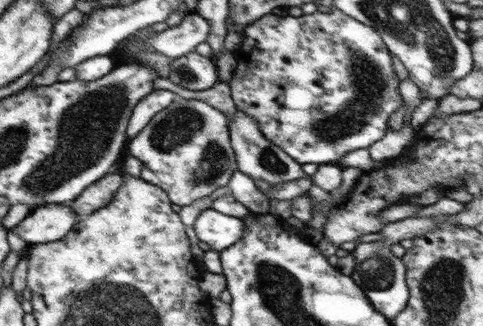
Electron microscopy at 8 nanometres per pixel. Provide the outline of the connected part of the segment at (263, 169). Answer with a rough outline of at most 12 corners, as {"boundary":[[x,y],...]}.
{"boundary":[[237,110],[229,135],[237,170],[277,185],[307,176],[302,165]]}

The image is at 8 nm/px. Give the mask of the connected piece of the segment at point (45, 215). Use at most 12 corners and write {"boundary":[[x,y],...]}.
{"boundary":[[65,204],[35,207],[11,228],[31,245],[59,241],[78,222]]}

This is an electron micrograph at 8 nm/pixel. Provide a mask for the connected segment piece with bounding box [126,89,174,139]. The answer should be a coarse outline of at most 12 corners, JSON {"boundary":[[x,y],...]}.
{"boundary":[[154,89],[133,108],[126,134],[134,138],[174,100]]}

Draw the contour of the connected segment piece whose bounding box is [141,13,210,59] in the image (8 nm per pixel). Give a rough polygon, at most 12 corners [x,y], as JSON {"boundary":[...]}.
{"boundary":[[188,13],[178,26],[141,42],[172,59],[194,52],[208,21]]}

